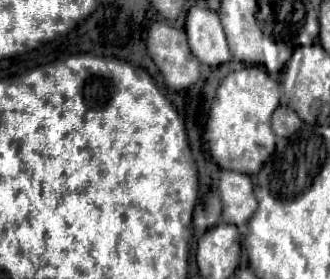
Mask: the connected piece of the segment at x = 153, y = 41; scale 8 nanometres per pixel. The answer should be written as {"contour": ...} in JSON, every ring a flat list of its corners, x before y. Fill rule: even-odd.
{"contour":[[153,23,147,37,147,53,163,73,169,89,181,91,197,83,201,63,189,51,185,31,165,23]]}

